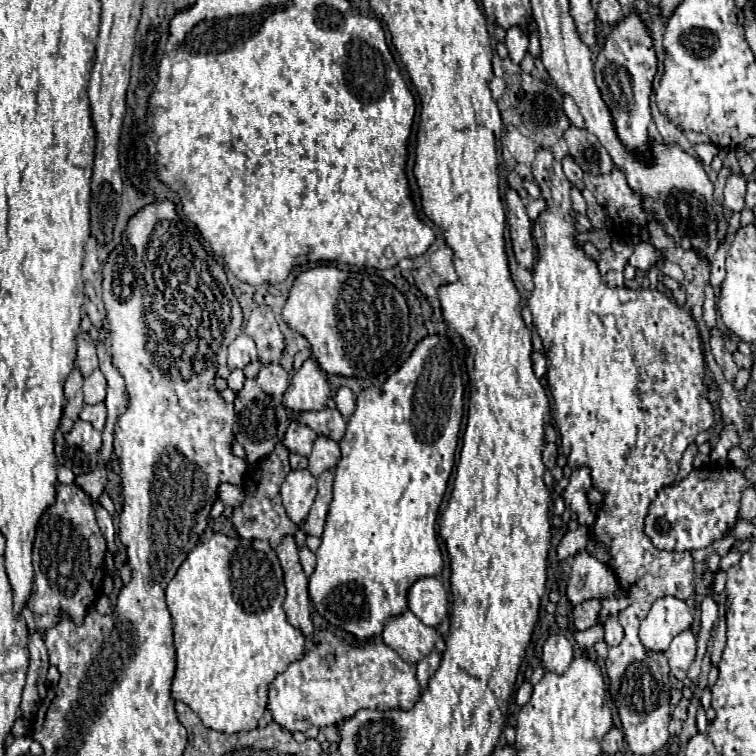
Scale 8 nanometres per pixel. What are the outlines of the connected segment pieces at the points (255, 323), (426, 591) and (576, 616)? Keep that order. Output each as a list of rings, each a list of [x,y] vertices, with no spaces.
[[[260,305],[252,311],[244,333],[254,339],[258,347],[260,363],[276,363],[284,351],[284,335],[278,329],[276,317],[268,305]]]
[[[436,577],[418,579],[408,589],[408,609],[424,625],[436,627],[448,615],[448,593]]]
[[[588,599],[578,603],[572,609],[572,623],[576,631],[586,631],[598,623],[598,615],[602,611],[602,599]]]

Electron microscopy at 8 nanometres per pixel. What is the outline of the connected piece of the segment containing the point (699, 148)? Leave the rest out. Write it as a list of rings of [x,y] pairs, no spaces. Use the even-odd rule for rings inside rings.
[[[704,143],[704,145],[694,145],[694,151],[698,153],[700,161],[704,165],[710,165],[710,161],[718,155],[718,147],[714,147],[712,143]]]

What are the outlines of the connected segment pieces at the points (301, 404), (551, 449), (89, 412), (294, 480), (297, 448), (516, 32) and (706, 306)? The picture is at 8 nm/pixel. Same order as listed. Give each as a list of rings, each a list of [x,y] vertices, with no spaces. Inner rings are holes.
[[[308,359],[292,377],[292,383],[284,393],[284,405],[294,413],[320,411],[326,407],[328,397],[330,387],[326,381],[326,373],[314,359]]]
[[[548,443],[542,451],[542,461],[546,465],[546,469],[554,469],[556,465],[556,457],[558,457],[558,451],[556,451],[556,445],[554,443]]]
[[[104,403],[84,405],[84,407],[82,407],[82,413],[80,413],[80,419],[92,423],[98,431],[102,431],[104,421],[106,421],[106,407],[104,407]]]
[[[304,469],[304,471],[290,471],[286,475],[286,481],[280,487],[282,493],[282,505],[288,513],[288,517],[300,525],[316,499],[316,479]]]
[[[292,421],[284,439],[282,439],[282,445],[290,451],[290,453],[298,453],[298,455],[308,455],[312,451],[312,443],[318,435],[308,429],[308,425],[302,425],[298,421]]]
[[[510,27],[506,31],[506,47],[510,51],[510,59],[514,63],[520,63],[526,55],[526,49],[528,49],[528,33],[524,33],[522,27]]]
[[[708,282],[704,288],[705,299],[703,303],[703,318],[711,330],[716,327],[716,305],[714,289]]]

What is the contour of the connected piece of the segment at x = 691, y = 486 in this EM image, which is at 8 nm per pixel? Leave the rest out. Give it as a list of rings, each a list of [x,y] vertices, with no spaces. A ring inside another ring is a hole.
[[[730,465],[692,469],[682,483],[664,487],[658,493],[656,501],[652,501],[648,509],[644,531],[650,541],[664,551],[692,551],[708,547],[734,527],[740,509],[740,493],[746,487],[750,487],[750,481]]]

